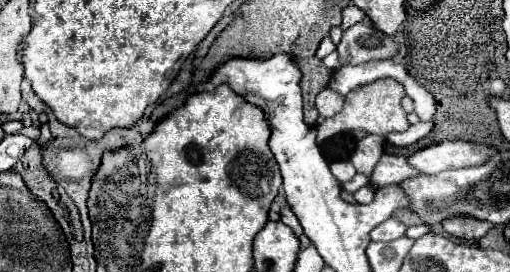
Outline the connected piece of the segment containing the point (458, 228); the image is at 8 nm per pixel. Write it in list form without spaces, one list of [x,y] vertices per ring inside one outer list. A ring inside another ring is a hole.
[[[453,215],[449,219],[443,219],[443,229],[459,239],[481,239],[493,225],[483,219],[475,219],[469,215]]]

